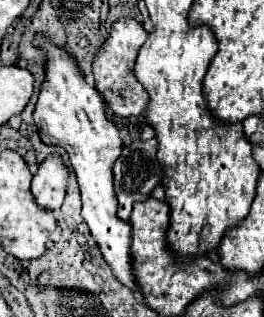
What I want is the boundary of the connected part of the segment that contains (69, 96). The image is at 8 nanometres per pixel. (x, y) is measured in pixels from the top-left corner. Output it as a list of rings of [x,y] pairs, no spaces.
[[[44,35],[34,37],[34,47],[38,47],[46,55],[44,81],[34,105],[34,123],[38,127],[40,139],[42,143],[62,147],[68,153],[70,165],[80,185],[82,217],[88,223],[94,241],[98,243],[106,263],[110,263],[118,281],[136,293],[138,285],[134,283],[134,271],[130,267],[130,223],[118,219],[118,201],[112,187],[112,165],[114,159],[118,159],[118,155],[122,153],[118,127],[106,117],[102,97],[92,85],[84,81],[80,67],[68,51],[60,49]]]

